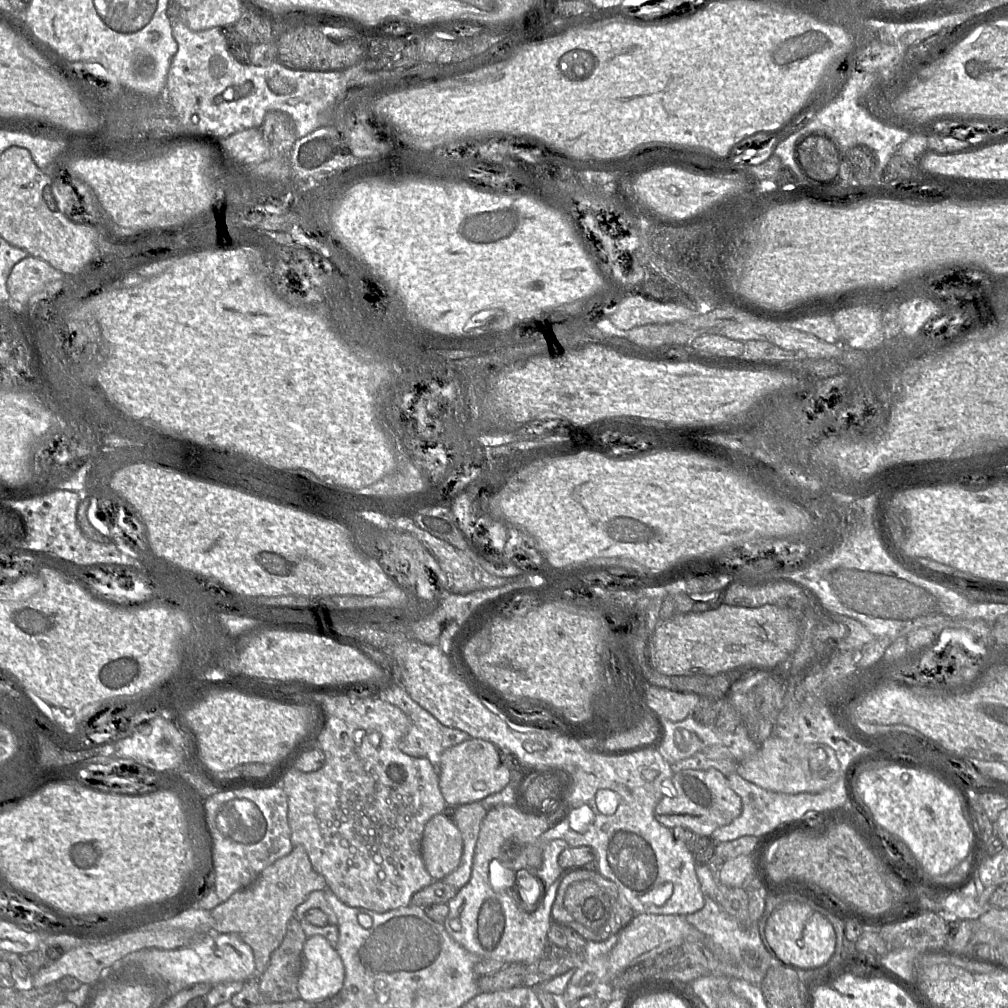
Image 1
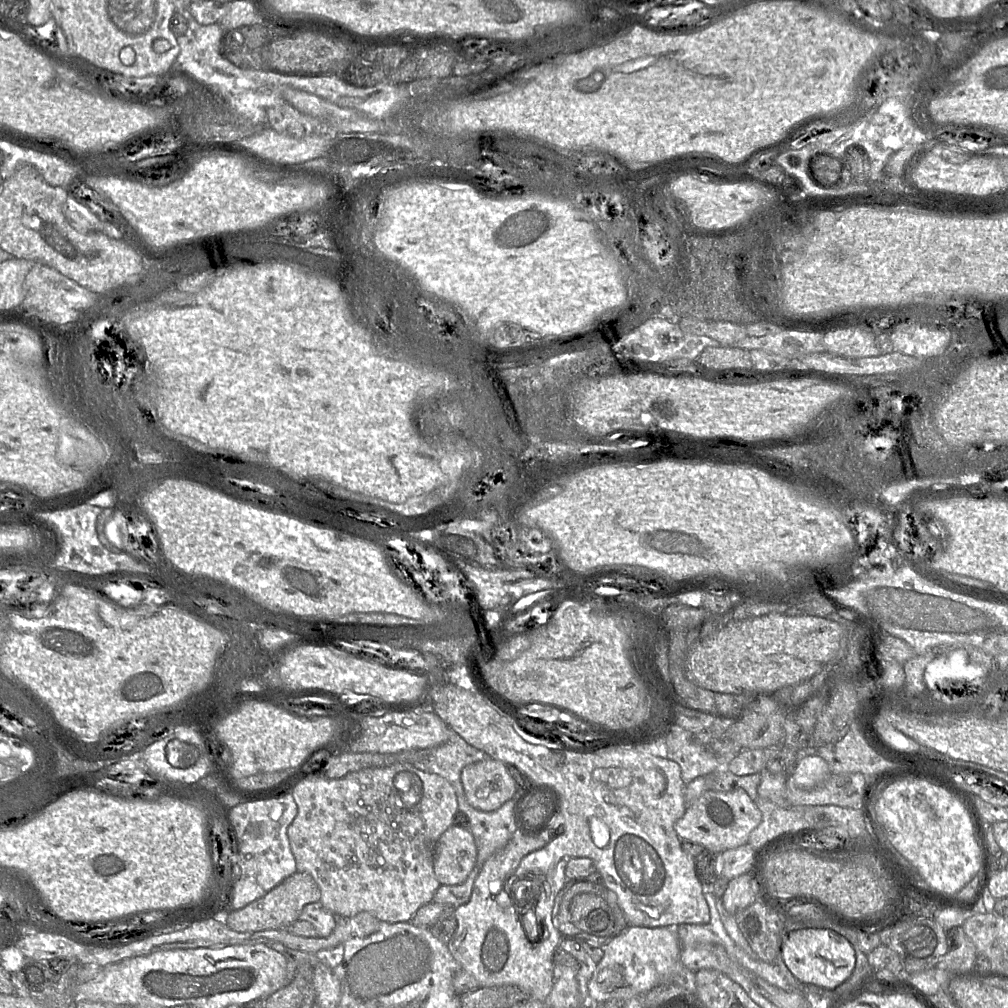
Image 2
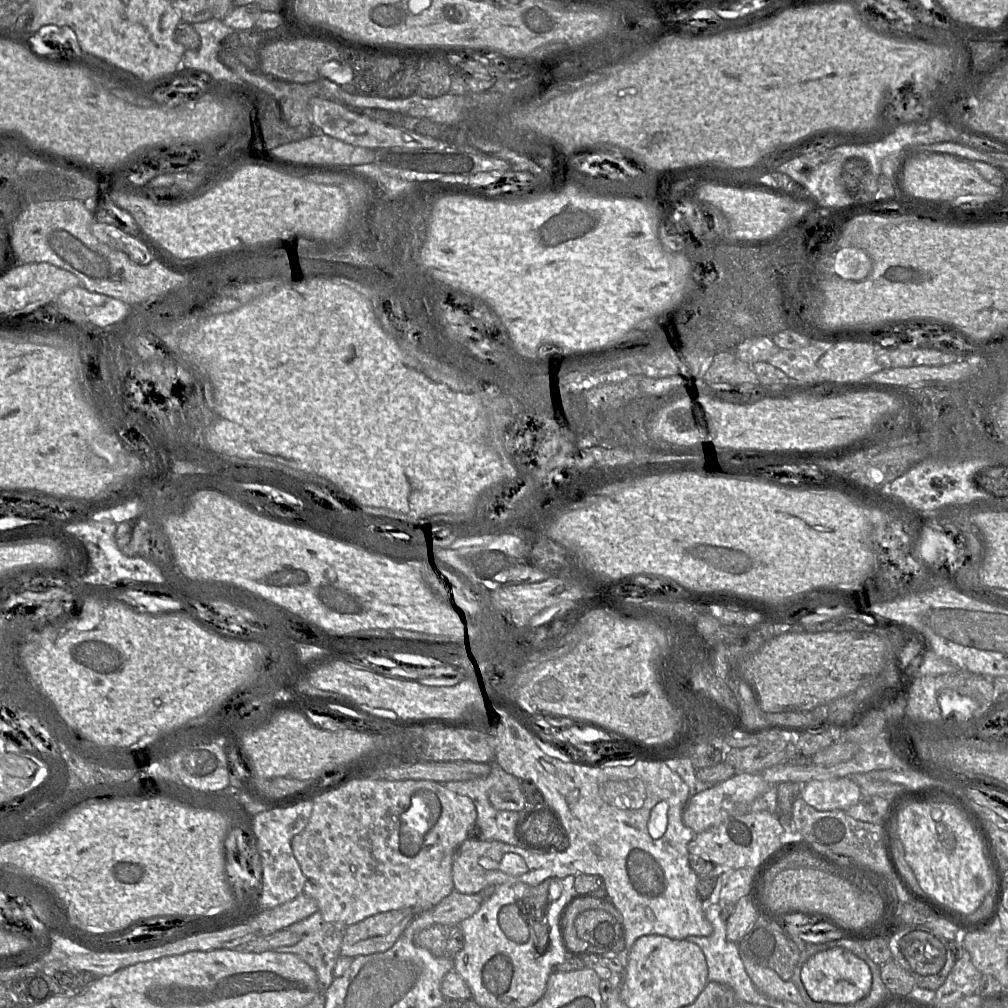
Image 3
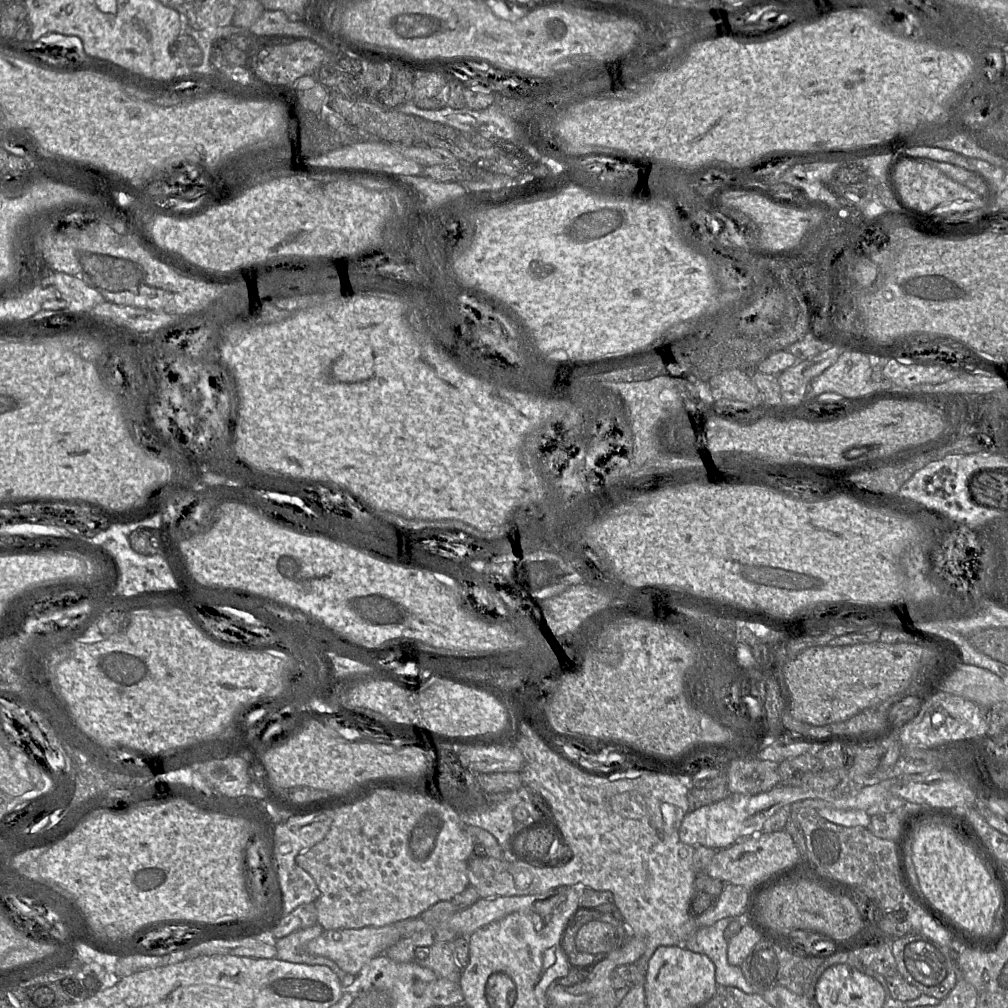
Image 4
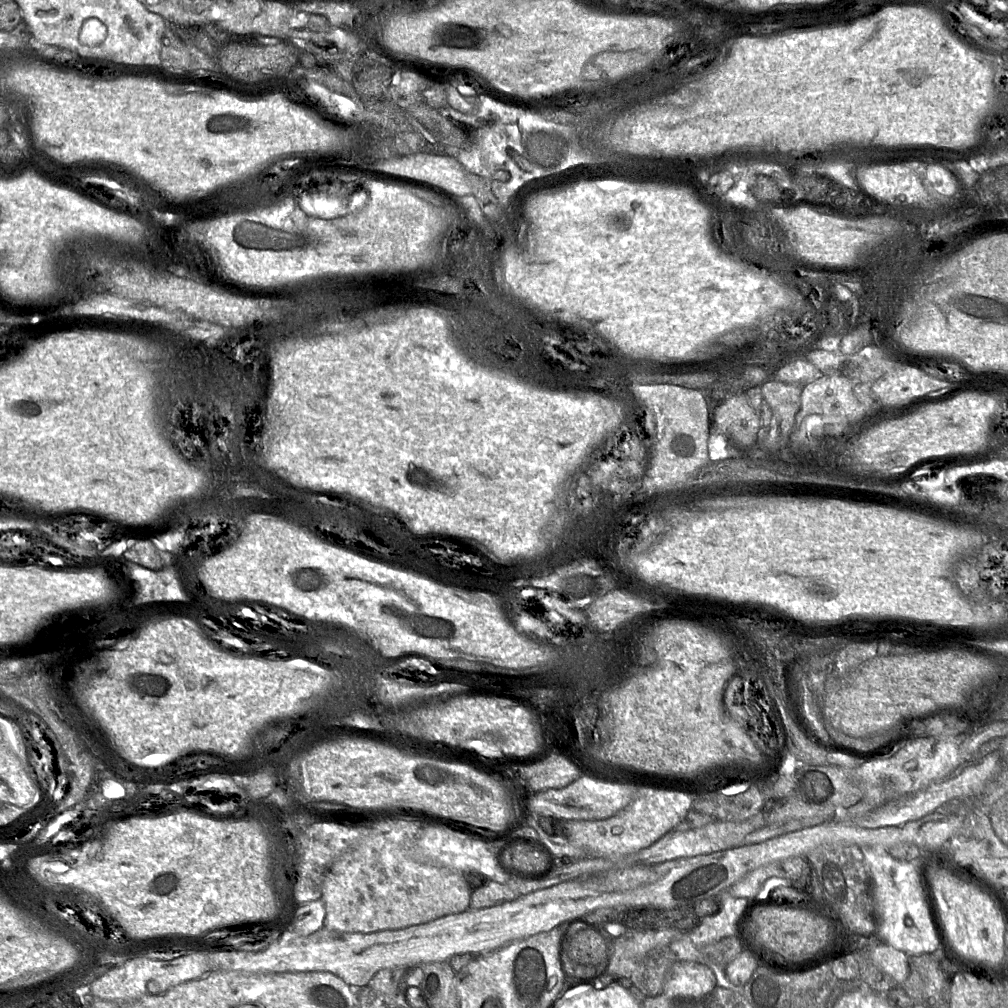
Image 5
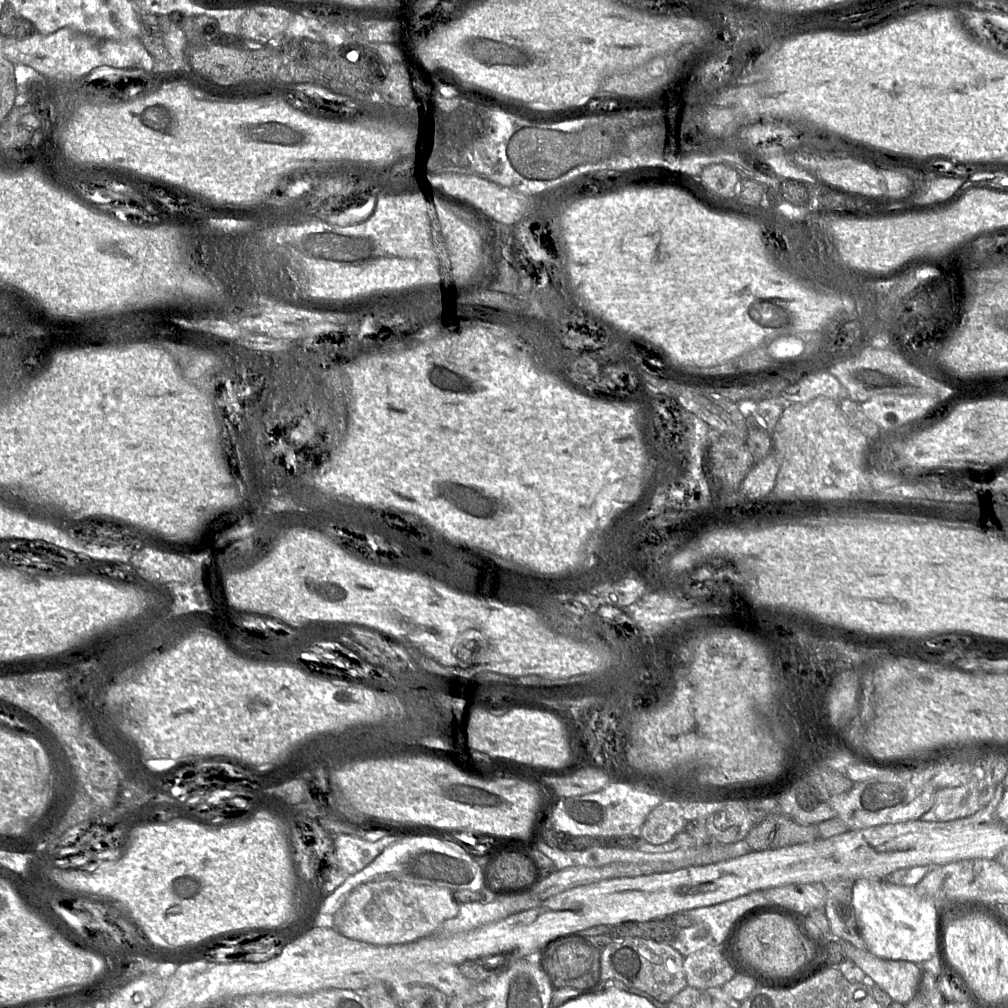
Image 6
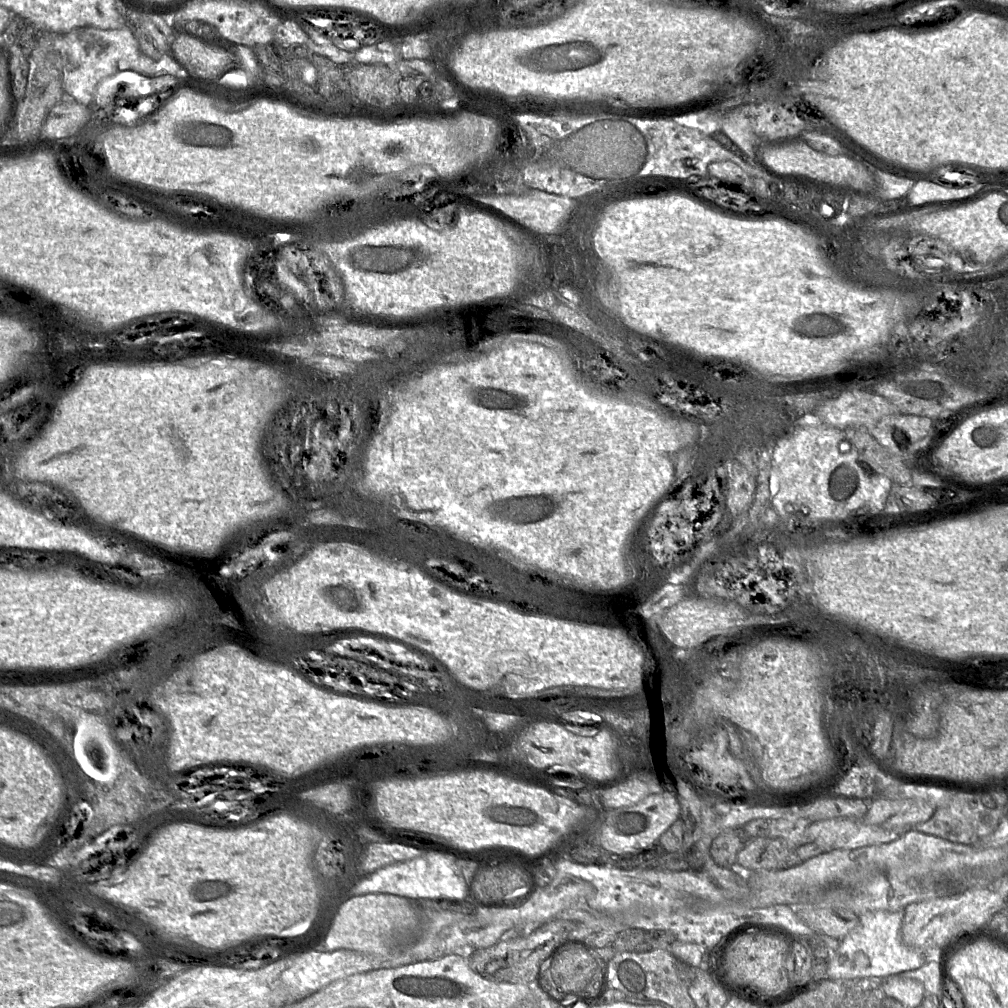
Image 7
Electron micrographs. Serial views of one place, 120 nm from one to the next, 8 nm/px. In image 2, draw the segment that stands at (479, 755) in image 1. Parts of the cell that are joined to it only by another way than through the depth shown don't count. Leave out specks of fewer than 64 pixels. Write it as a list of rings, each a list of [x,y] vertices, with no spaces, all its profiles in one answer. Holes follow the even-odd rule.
[[[488,756],[464,767],[461,781],[467,802],[483,811],[497,810],[517,791],[507,765]]]

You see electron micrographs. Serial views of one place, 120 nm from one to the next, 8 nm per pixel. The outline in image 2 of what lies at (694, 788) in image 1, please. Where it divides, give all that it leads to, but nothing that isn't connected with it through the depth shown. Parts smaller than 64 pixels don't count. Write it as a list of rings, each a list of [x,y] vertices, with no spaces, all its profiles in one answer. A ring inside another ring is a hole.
[[[742,789],[704,792],[675,823],[675,831],[681,840],[702,845],[710,853],[720,854],[748,843],[751,832],[760,824],[762,814],[755,801]]]

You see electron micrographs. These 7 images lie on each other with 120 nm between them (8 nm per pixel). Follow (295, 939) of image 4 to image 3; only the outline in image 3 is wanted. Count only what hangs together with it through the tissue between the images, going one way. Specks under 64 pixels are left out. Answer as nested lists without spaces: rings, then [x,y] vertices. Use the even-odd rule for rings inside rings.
[[[320,911],[290,925],[287,929],[299,936],[299,941],[290,946],[282,946],[275,951],[298,956],[317,974],[322,990],[334,980],[334,967],[341,956],[344,924],[327,922]]]

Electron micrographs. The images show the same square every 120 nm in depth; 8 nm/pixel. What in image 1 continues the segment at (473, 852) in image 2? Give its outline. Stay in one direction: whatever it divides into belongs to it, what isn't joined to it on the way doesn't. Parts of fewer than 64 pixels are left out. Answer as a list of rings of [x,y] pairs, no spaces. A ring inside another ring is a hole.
[[[440,813],[426,823],[421,854],[434,880],[442,880],[459,866],[463,854],[463,838],[452,818]]]

